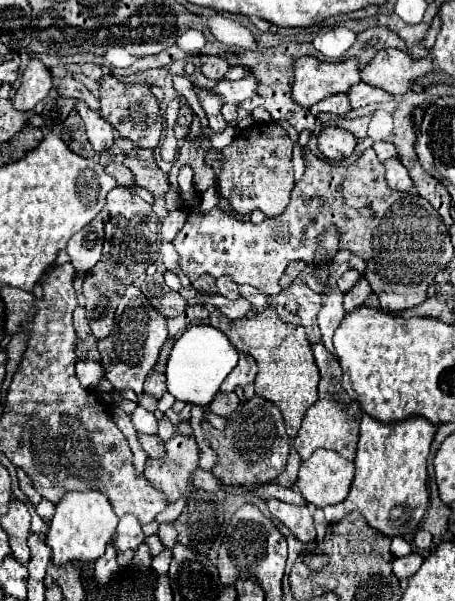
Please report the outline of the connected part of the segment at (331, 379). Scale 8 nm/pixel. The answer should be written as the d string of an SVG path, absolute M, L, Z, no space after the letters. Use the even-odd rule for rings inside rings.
M323 343L313 345L313 353L315 353L315 361L317 361L317 367L321 373L319 399L315 405L311 405L307 409L299 435L293 441L293 447L299 453L301 461L307 461L315 449L331 449L331 451L339 453L341 457L353 461L363 411L357 401L353 401L353 399L349 399L349 395L345 395L345 389L341 387L341 367L337 363L337 357L333 353L329 353Z

